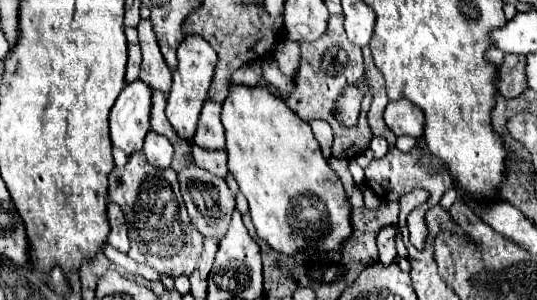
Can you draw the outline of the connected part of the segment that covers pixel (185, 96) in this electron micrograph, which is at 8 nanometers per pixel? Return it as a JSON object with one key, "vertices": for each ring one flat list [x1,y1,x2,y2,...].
{"vertices":[[193,34,187,36,185,42,181,42,177,50,177,58,179,58,179,66,173,72,173,86,167,98,167,118,181,138,191,140,197,130,203,102,207,100,207,92,213,80,213,68,217,64,217,54,207,40,203,40,199,34]]}

